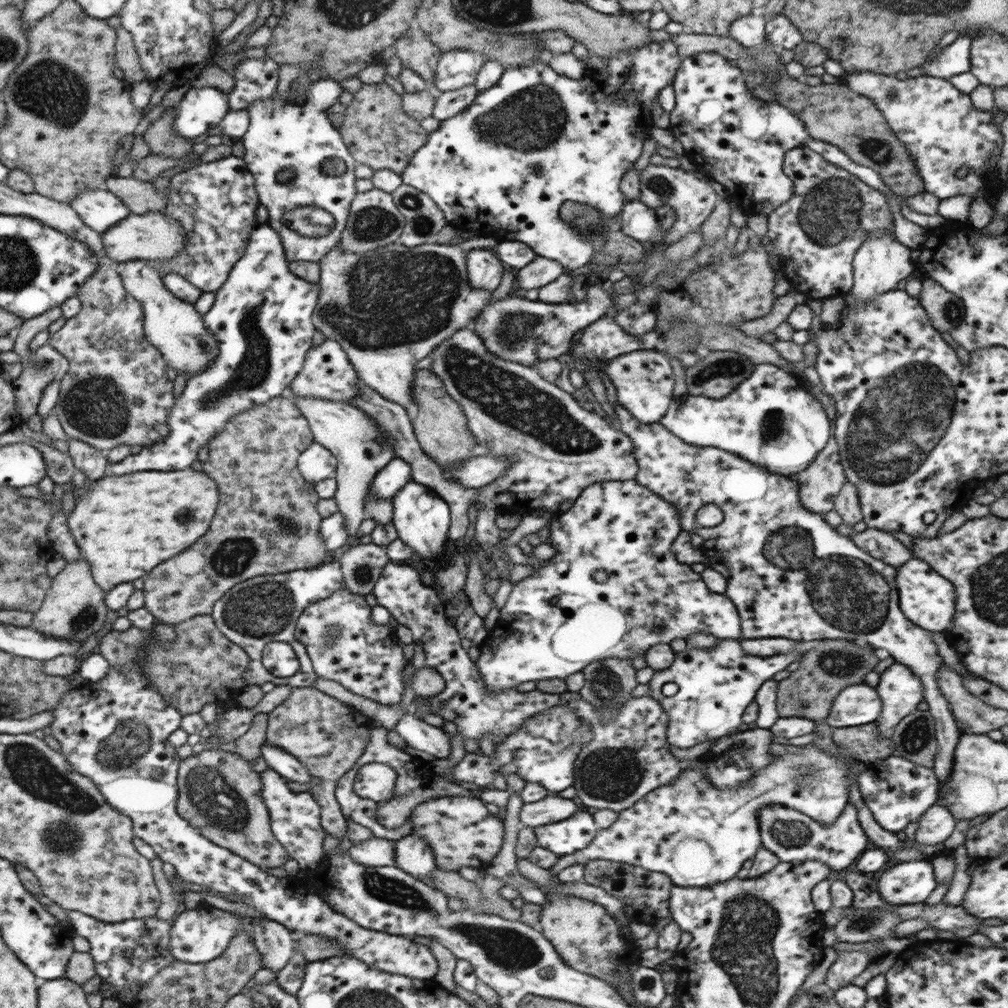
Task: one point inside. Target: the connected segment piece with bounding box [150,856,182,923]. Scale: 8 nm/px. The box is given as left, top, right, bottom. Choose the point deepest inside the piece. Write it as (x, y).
(170, 906)

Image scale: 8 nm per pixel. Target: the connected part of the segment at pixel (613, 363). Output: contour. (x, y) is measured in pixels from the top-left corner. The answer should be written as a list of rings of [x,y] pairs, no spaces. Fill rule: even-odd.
[[[660,349],[635,350],[605,362],[603,368],[612,380],[617,392],[617,401],[640,422],[640,424],[660,423],[670,404],[674,401],[674,372],[668,357]]]

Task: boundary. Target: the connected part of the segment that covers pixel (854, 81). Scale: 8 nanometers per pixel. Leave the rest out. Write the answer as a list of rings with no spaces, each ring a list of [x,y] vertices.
[[[857,71],[847,72],[841,83],[846,84],[856,94],[874,99],[882,115],[890,123],[890,129],[906,145],[908,153],[917,163],[926,192],[942,200],[954,196],[973,196],[978,189],[988,189],[990,182],[978,176],[978,171],[988,163],[993,163],[993,168],[995,167],[1002,153],[1004,136],[998,130],[992,112],[974,108],[969,95],[954,88],[949,79],[926,75],[900,80],[894,75]]]

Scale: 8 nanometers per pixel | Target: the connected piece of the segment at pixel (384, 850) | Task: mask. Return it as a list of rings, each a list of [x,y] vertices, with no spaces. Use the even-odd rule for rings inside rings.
[[[368,838],[349,849],[350,858],[362,866],[392,866],[396,864],[394,842],[384,838]]]

